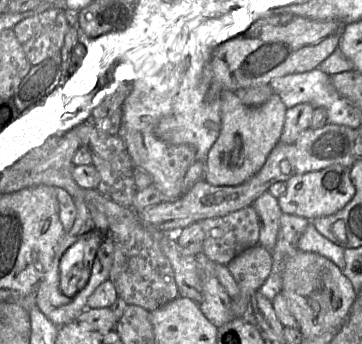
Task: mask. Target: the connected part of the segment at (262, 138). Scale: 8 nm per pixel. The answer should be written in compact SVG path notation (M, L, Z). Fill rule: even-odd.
M221 89L221 126L219 135L204 161L203 179L216 186L235 186L252 177L280 141L286 110L285 103L274 93L262 105L246 106L234 90Z

